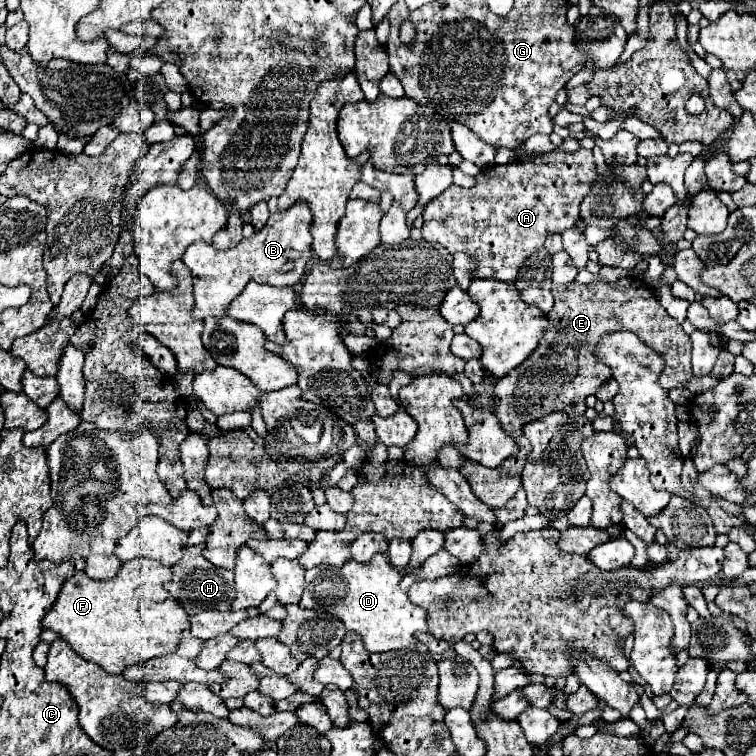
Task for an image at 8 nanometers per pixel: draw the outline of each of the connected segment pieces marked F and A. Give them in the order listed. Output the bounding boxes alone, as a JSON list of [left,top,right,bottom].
[[42,558,190,674],[422,148,594,282]]

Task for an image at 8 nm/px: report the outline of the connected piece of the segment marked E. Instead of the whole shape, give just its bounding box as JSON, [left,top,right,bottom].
[494,278,692,438]

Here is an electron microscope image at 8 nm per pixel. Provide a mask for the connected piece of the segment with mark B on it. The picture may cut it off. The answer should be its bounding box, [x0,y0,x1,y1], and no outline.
[182,206,310,320]

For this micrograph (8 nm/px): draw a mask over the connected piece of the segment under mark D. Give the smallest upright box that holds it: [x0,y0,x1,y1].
[300,554,428,652]

